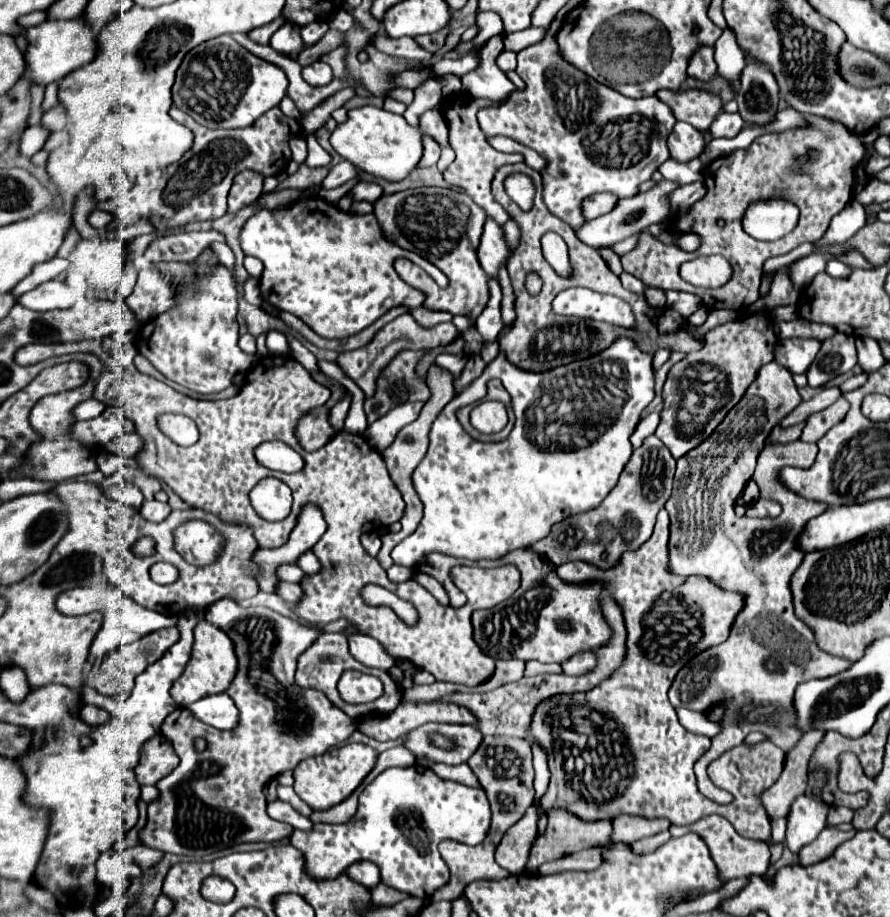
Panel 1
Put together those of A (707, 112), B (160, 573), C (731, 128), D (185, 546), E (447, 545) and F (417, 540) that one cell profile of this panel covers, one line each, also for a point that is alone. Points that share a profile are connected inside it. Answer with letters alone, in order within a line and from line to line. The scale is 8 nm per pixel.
A
B
C
D
E F

